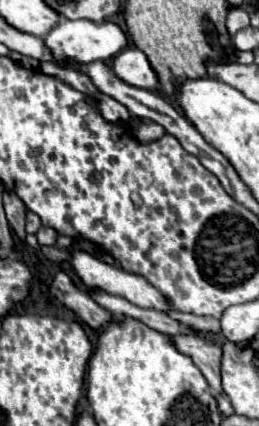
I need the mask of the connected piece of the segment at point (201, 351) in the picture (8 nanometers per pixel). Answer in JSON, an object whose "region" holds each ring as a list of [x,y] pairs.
{"region":[[[174,336],[174,344],[180,352],[188,354],[194,360],[194,364],[202,370],[212,392],[226,396],[222,390],[222,376],[220,376],[222,348],[218,344],[210,344],[196,336]]]}

